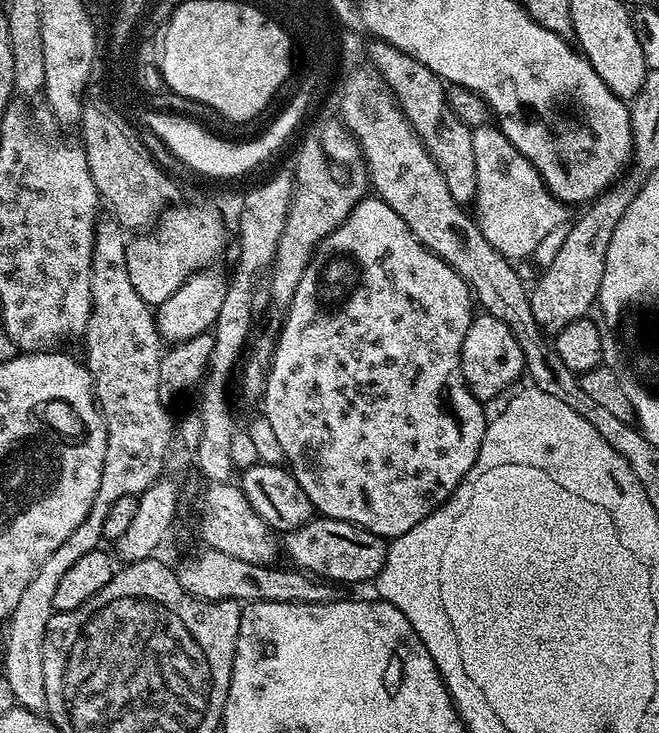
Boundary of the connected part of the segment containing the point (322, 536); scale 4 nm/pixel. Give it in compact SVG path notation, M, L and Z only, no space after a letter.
M317 515L283 537L282 552L293 560L289 561L299 571L345 586L375 581L386 560L388 544L385 537L375 536L365 528L357 528L345 520L331 520L328 516Z

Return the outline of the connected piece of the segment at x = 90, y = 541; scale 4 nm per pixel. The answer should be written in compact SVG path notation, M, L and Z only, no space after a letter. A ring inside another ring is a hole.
M104 214L97 219L94 230L94 250L92 251L92 273L90 274L90 294L92 295L92 313L82 337L86 367L92 379L92 391L96 394L96 402L100 405L100 416L108 431L106 438L106 458L102 466L102 482L98 482L98 494L94 494L94 502L90 506L90 514L82 518L82 526L42 562L38 574L30 578L30 586L18 598L18 606L8 615L6 627L8 633L4 636L4 668L2 674L6 682L10 682L10 690L14 690L14 698L19 707L28 712L43 713L48 707L46 690L44 689L44 675L42 674L42 654L44 653L44 639L46 626L50 622L54 606L54 593L60 580L86 554L97 551L102 544L102 522L106 522L106 514L118 498L141 494L154 483L159 476L165 475L164 463L170 460L170 453L174 448L174 420L167 412L165 401L160 398L160 358L162 355L162 341L160 332L156 329L156 317L153 309L134 290L134 282L130 282L130 270L126 270L125 229L120 227L120 221L111 214Z

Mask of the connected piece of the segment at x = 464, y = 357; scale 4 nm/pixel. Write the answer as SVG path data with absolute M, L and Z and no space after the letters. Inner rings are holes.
M487 314L477 315L466 330L466 338L462 338L460 369L477 400L489 402L495 396L503 397L509 391L507 388L525 371L522 346L518 346L518 338L514 338L506 322L498 322L498 318Z

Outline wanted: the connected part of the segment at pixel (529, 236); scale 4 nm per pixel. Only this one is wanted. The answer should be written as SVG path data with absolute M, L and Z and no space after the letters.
M485 126L473 131L476 198L474 219L486 242L494 246L507 260L519 262L523 256L536 252L540 243L555 228L565 227L569 205L557 200L533 164L500 133L499 127Z

